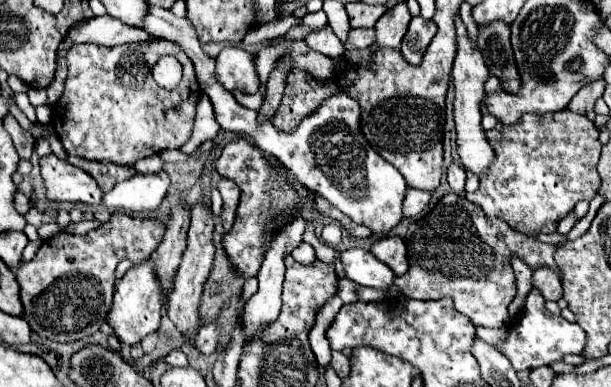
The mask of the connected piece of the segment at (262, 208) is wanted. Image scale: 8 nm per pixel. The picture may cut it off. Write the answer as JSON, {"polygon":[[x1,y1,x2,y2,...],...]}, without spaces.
{"polygon":[[239,137,233,139,223,149,223,153,217,161,217,171,221,177,235,181,241,190,239,207,235,213,235,223,227,231,227,235,223,235,223,249,225,249,225,255,231,263,231,267,235,267,235,273,239,277,249,279,249,277,255,277,261,267,263,243,269,241,273,237,273,233,277,233,289,219,299,215,297,213,299,197,289,187,283,173,269,167,265,163,261,151]]}

